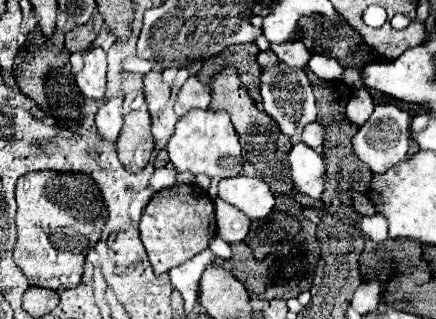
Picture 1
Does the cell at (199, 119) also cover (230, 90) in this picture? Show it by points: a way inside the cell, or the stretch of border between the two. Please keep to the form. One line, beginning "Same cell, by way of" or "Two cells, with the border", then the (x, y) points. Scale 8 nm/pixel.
Two cells, with the border (209, 109), (215, 111), (226, 111), (230, 115), (234, 130), (236, 130), (236, 132), (238, 133), (239, 141), (242, 145), (242, 174)

